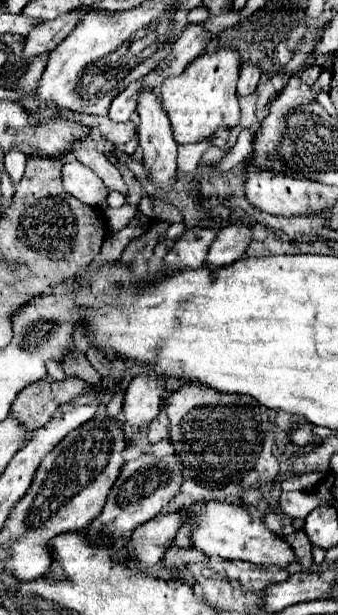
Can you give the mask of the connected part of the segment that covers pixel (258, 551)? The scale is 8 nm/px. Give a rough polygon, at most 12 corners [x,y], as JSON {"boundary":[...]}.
{"boundary":[[209,501],[191,543],[205,555],[275,565],[293,547],[241,505]]}

